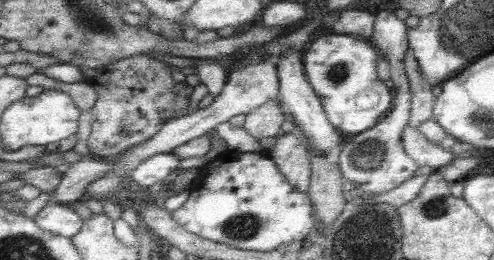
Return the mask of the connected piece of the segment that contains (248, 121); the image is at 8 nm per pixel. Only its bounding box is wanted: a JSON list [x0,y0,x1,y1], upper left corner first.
[243,100,288,140]

